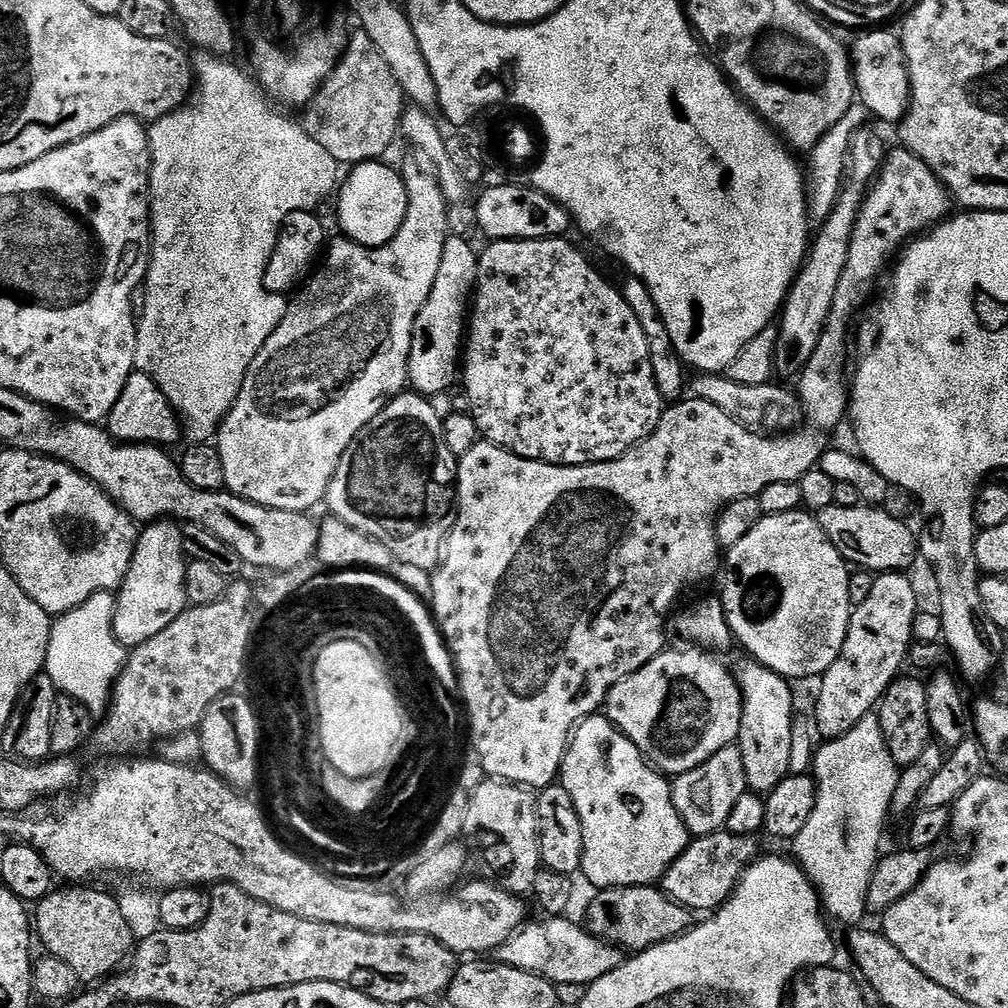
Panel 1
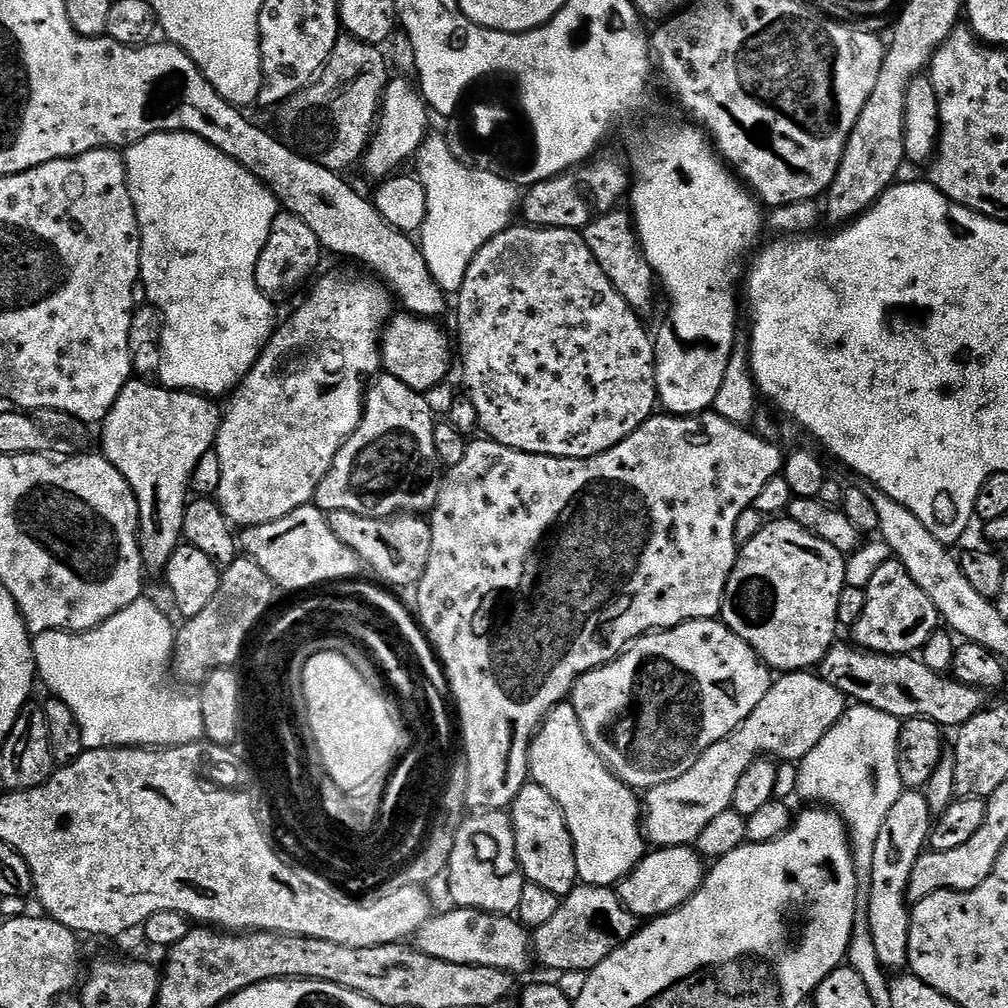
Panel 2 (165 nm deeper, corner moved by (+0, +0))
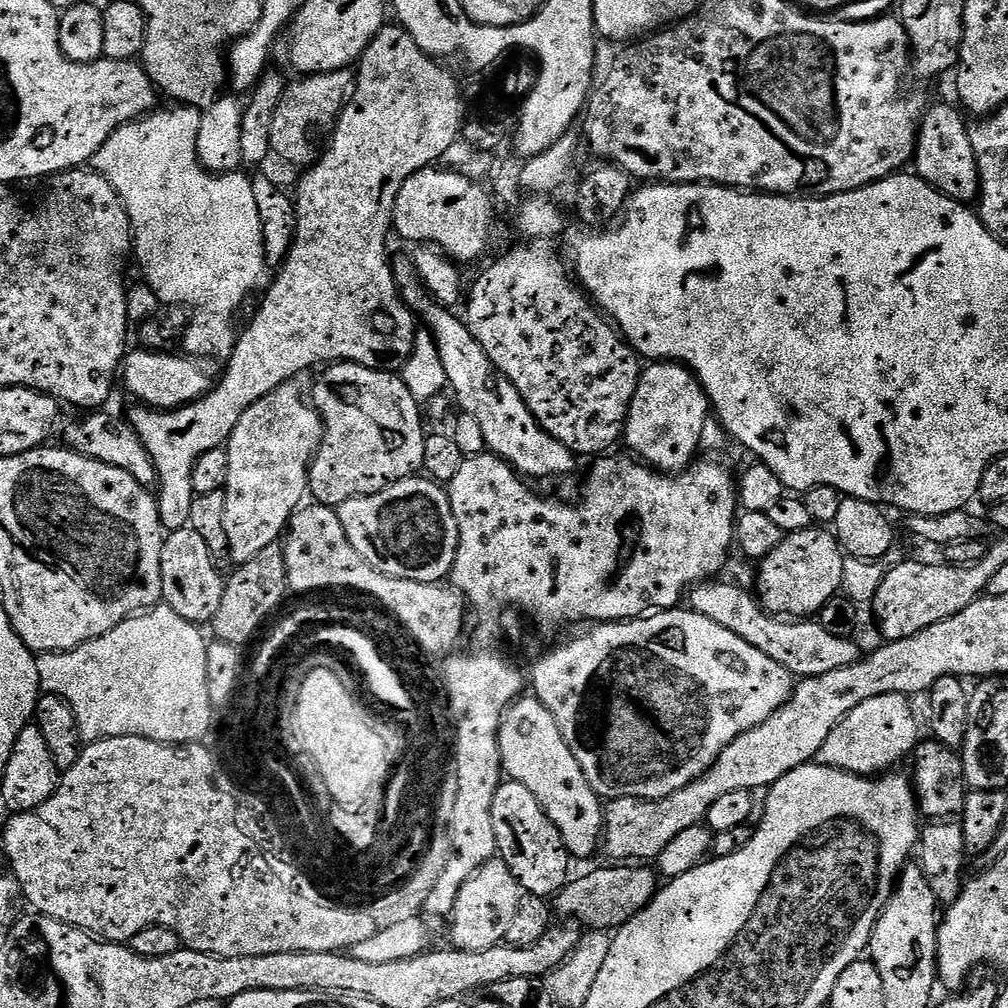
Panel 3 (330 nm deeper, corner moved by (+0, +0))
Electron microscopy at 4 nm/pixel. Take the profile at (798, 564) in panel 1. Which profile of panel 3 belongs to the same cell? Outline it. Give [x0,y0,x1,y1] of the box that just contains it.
[758,526,845,618]

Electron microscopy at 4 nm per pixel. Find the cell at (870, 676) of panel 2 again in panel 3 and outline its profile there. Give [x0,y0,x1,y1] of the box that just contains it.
[686,582,862,678]

